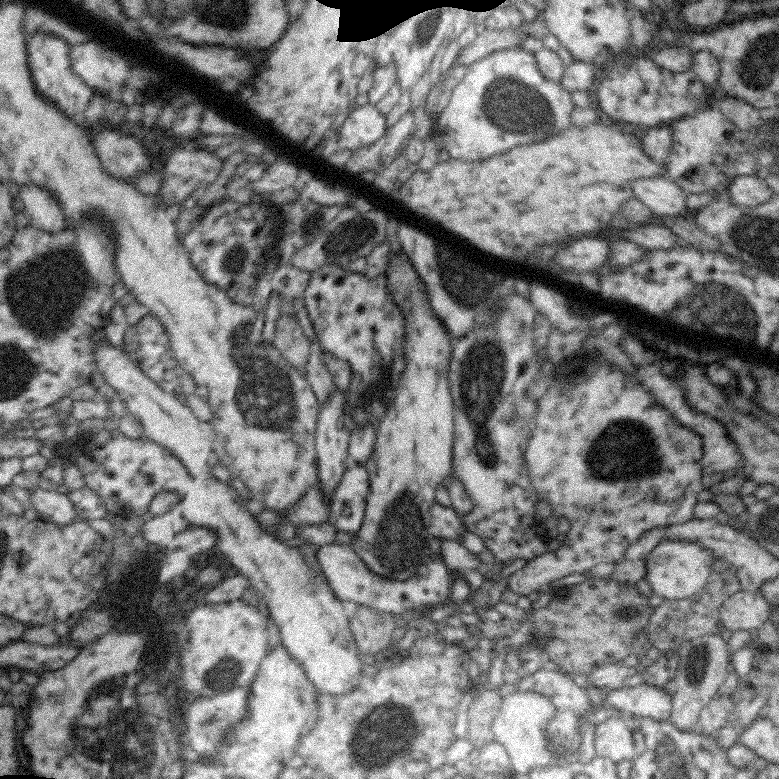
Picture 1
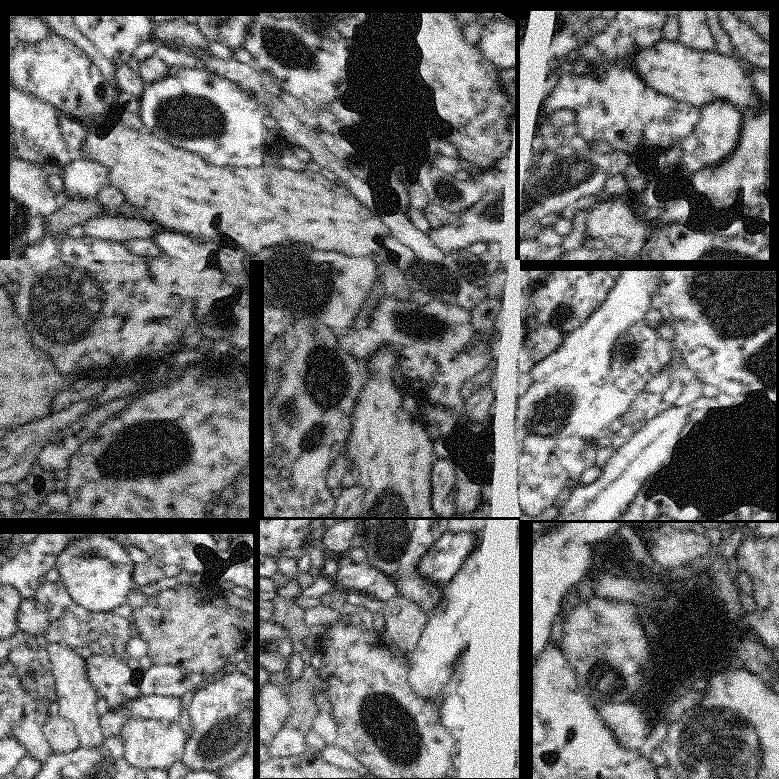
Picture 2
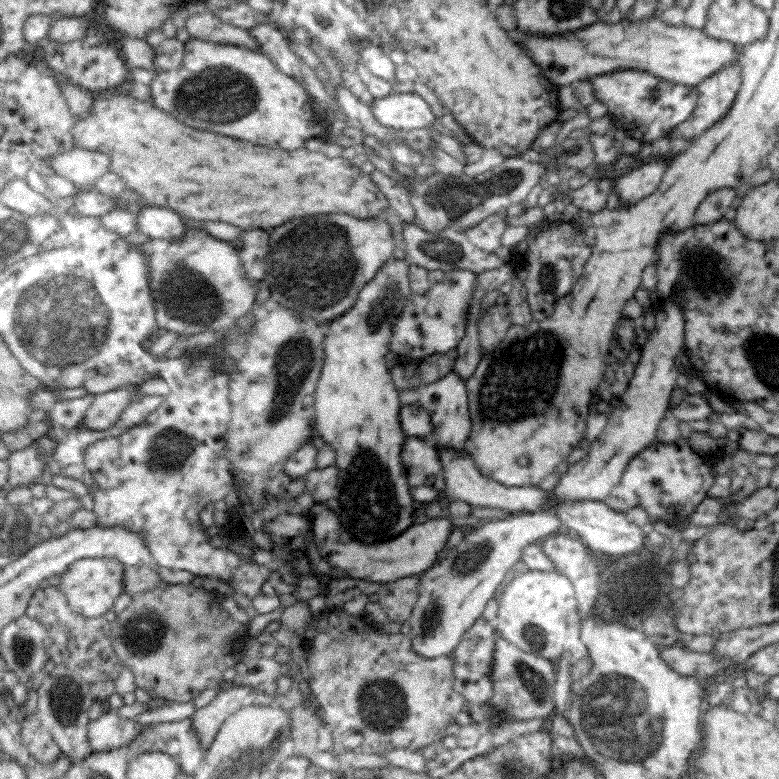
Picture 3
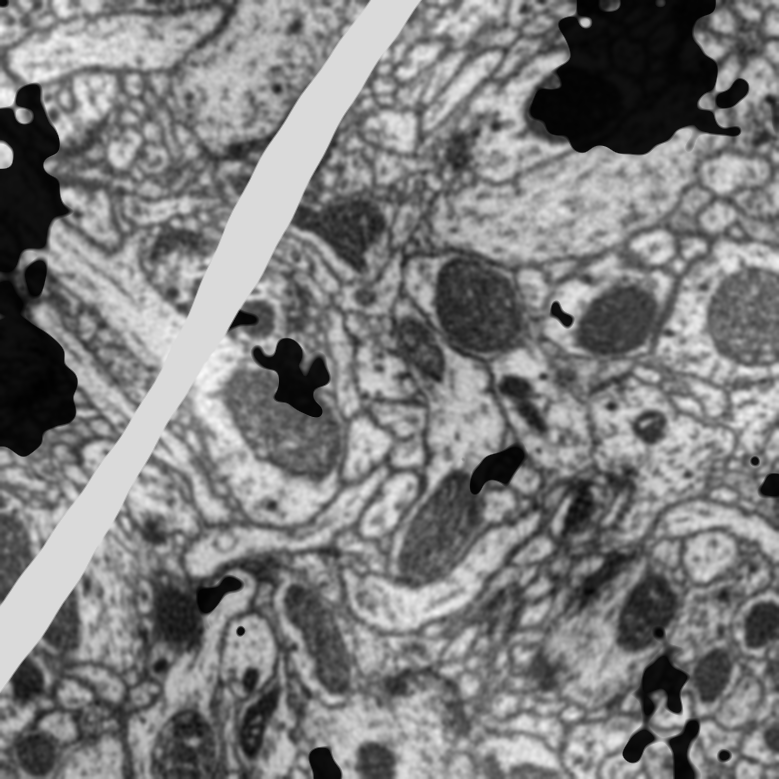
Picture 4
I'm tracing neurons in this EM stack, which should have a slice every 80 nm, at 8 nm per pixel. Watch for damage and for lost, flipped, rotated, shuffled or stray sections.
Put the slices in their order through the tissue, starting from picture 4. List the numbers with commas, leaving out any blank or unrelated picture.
4, 3, 1, 2

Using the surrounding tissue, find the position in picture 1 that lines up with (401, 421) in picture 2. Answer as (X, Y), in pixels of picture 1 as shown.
(400, 424)

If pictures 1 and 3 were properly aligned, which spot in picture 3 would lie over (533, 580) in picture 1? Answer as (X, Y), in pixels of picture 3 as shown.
(240, 582)

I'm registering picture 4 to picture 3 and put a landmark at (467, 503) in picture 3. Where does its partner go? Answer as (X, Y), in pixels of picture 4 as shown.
(319, 549)

